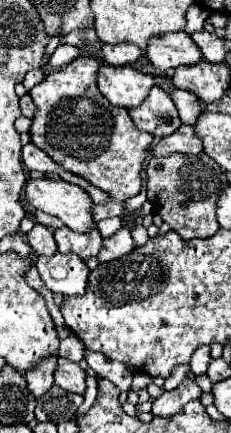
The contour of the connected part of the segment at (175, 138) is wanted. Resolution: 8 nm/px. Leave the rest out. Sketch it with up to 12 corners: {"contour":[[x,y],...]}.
{"contour":[[190,125],[172,135],[152,147],[152,155],[202,151],[202,141]]}

